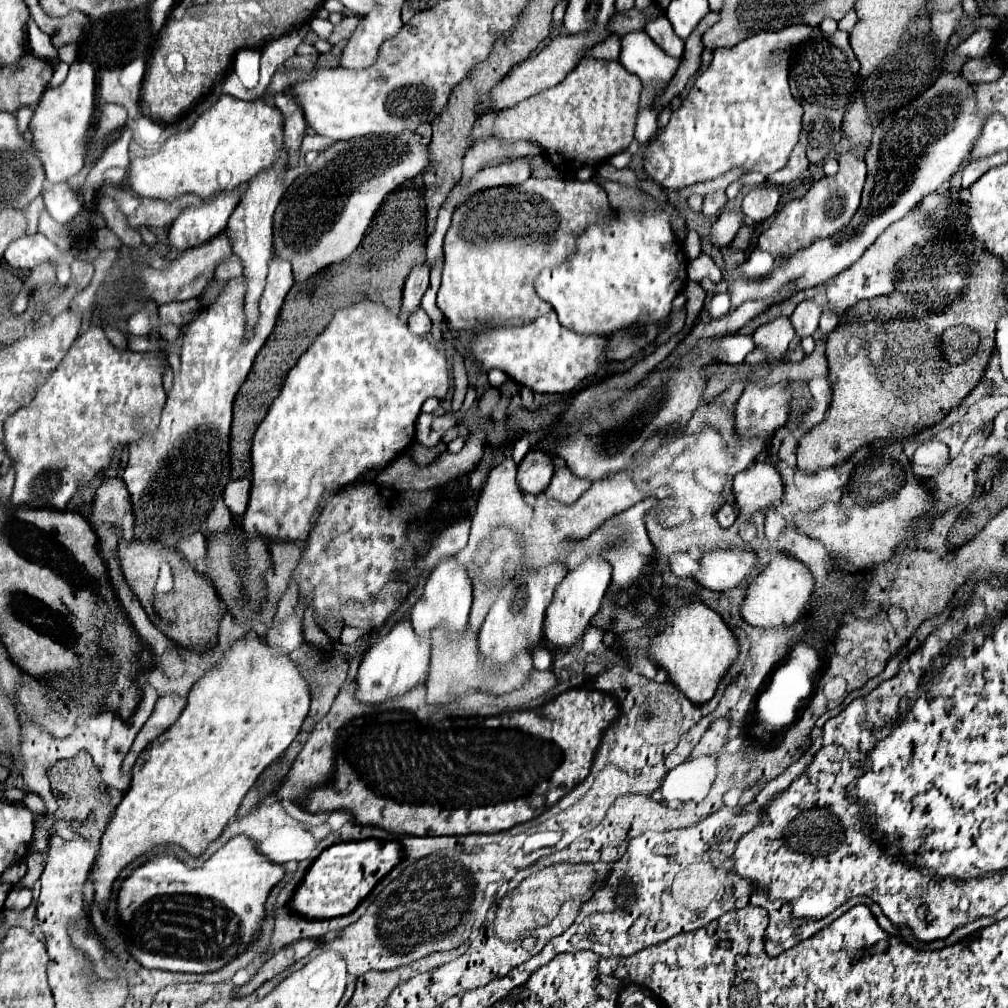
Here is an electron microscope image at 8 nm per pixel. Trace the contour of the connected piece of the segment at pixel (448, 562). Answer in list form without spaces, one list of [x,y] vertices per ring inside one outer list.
[[[444,557],[436,563],[432,573],[428,575],[424,593],[412,607],[412,627],[418,635],[432,631],[436,625],[444,625],[450,631],[462,631],[468,623],[470,605],[472,605],[472,581],[468,577],[468,571],[464,571],[464,565],[458,563],[454,557]]]

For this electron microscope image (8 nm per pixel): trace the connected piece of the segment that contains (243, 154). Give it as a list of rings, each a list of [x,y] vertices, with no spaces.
[[[222,95],[190,129],[168,137],[158,153],[134,157],[126,181],[138,197],[174,199],[182,193],[192,193],[206,199],[248,183],[254,175],[272,165],[282,151],[282,113],[274,105],[264,99],[240,101]]]

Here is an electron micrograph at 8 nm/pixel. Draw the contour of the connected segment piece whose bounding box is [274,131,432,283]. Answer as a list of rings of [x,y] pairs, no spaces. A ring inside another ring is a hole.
[[[404,131],[400,135],[370,135],[352,141],[340,141],[322,151],[314,163],[308,165],[306,173],[302,173],[292,187],[288,187],[282,197],[276,213],[274,213],[274,245],[280,259],[292,263],[294,281],[306,281],[320,269],[342,263],[348,259],[364,239],[366,229],[370,227],[376,211],[388,193],[398,189],[402,183],[422,175],[432,167],[432,155],[426,143],[422,143],[420,135],[414,131]]]

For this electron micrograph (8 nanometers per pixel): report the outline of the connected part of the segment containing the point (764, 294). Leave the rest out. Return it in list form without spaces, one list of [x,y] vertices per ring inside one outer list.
[[[944,73],[918,99],[898,109],[892,117],[886,117],[874,129],[872,145],[866,153],[868,177],[862,191],[862,203],[848,227],[840,229],[832,237],[814,241],[806,249],[800,249],[790,259],[778,263],[764,279],[752,281],[746,277],[734,277],[732,281],[726,281],[726,293],[732,301],[728,313],[744,301],[776,299],[788,283],[796,283],[796,293],[824,285],[828,279],[836,277],[860,259],[876,237],[894,221],[906,217],[922,201],[922,197],[936,193],[936,189],[970,159],[972,145],[976,145],[976,137],[980,137],[980,129],[984,127],[986,119],[978,115],[974,93],[974,85],[962,73]]]

